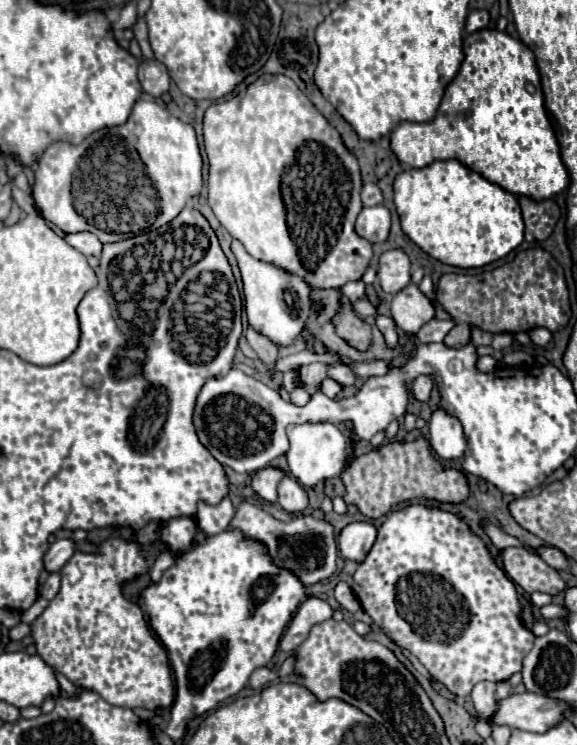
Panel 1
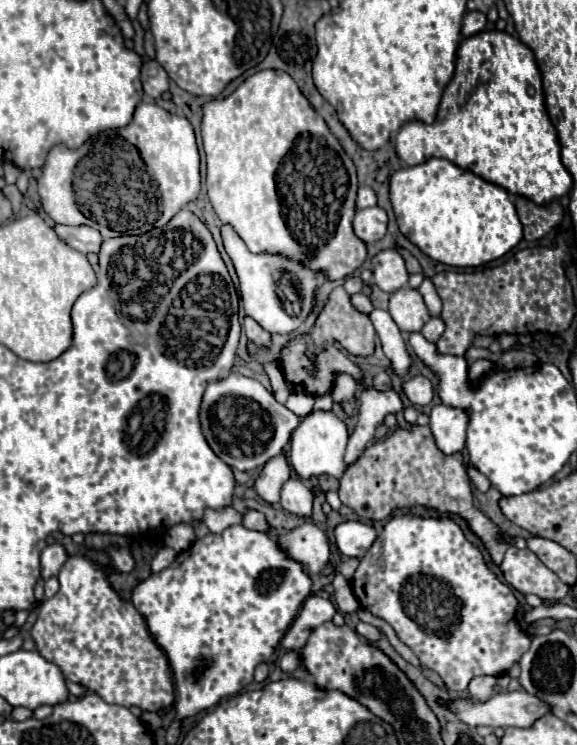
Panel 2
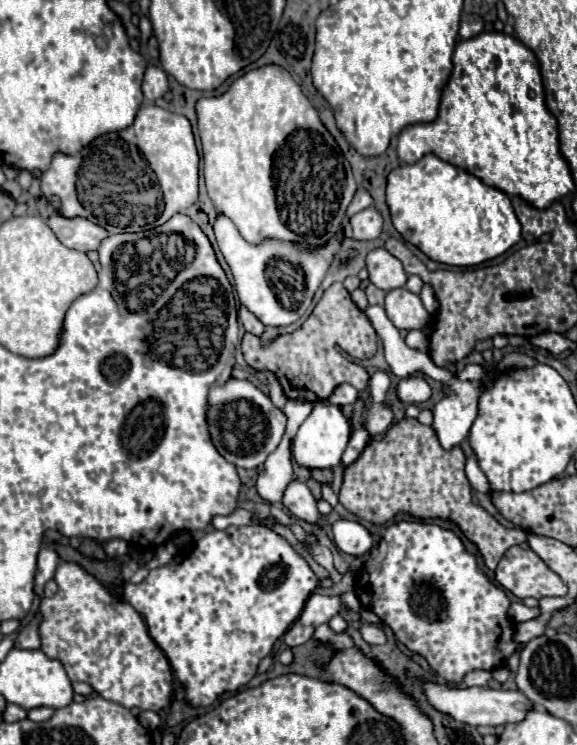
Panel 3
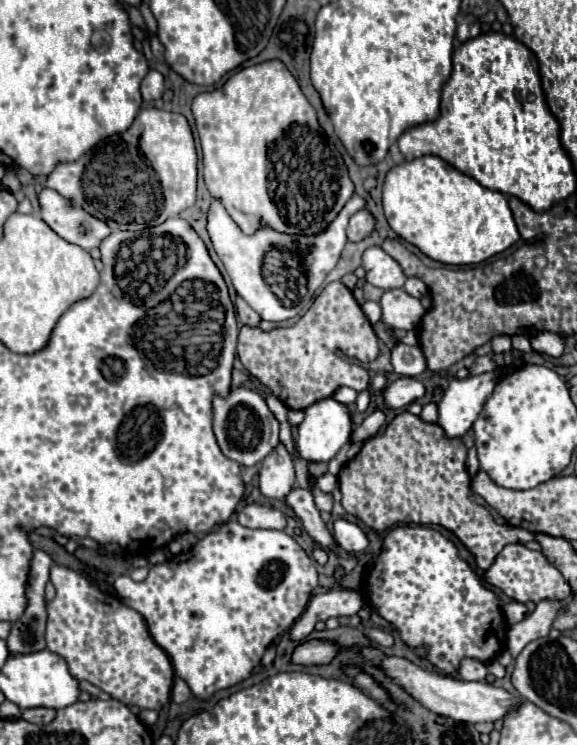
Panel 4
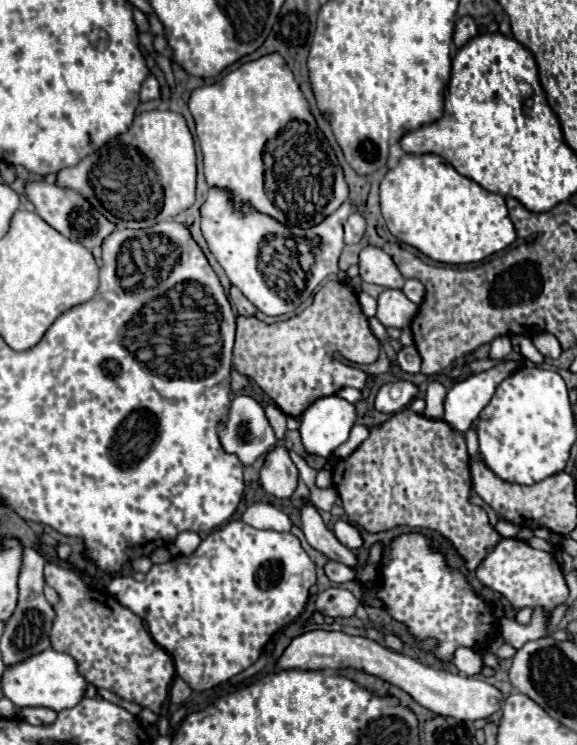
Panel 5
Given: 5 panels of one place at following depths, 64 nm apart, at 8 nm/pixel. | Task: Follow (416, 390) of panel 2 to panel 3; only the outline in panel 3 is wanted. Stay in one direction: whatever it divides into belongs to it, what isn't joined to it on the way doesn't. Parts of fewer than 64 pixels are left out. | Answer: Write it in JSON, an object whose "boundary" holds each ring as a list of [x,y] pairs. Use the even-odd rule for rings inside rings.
{"boundary":[[[420,376],[402,378],[396,386],[396,398],[406,404],[420,404],[430,398],[430,386]]]}

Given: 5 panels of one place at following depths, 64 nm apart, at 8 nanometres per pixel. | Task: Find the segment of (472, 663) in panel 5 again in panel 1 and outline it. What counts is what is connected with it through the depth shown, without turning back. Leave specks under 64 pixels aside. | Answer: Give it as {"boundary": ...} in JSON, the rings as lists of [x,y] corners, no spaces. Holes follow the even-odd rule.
{"boundary":[[[488,680],[478,682],[470,692],[476,712],[484,714],[484,718],[488,718],[488,714],[492,714],[492,710],[496,710],[494,692],[496,692],[496,682],[488,682]]]}

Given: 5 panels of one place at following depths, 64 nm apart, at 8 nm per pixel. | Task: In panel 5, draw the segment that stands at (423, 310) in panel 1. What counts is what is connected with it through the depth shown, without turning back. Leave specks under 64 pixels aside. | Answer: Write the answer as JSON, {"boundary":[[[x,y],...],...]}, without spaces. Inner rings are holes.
{"boundary":[[[384,290],[378,296],[376,318],[386,328],[404,328],[416,316],[418,306],[410,302],[402,290]]]}

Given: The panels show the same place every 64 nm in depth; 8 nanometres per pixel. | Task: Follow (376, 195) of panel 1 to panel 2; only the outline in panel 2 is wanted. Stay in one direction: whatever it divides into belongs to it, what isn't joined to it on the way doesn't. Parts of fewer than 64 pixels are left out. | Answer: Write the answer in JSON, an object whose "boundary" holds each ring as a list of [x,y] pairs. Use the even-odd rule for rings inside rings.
{"boundary":[[[368,186],[358,188],[358,198],[356,198],[356,210],[368,208],[368,206],[376,206],[376,192]]]}

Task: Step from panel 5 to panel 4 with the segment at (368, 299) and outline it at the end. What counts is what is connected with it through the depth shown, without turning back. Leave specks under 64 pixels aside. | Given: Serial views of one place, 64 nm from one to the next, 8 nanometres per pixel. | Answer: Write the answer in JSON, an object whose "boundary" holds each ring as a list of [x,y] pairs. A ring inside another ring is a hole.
{"boundary":[[[364,300],[362,310],[364,310],[364,314],[368,316],[368,320],[370,320],[370,322],[378,322],[378,320],[380,320],[380,304],[378,304],[378,302]]]}

